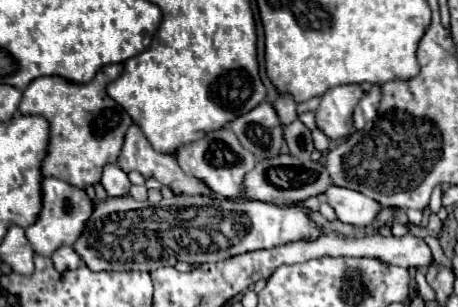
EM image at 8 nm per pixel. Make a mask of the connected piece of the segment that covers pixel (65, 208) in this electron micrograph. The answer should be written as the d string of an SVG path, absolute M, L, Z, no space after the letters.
M44 177L42 179L40 215L38 215L36 223L26 229L26 237L28 237L30 245L34 247L34 251L44 255L44 257L50 257L52 251L56 251L58 247L72 245L80 237L84 223L92 215L92 207L94 207L94 203L88 199L88 195L82 189L72 187L72 185L68 185L56 177Z

